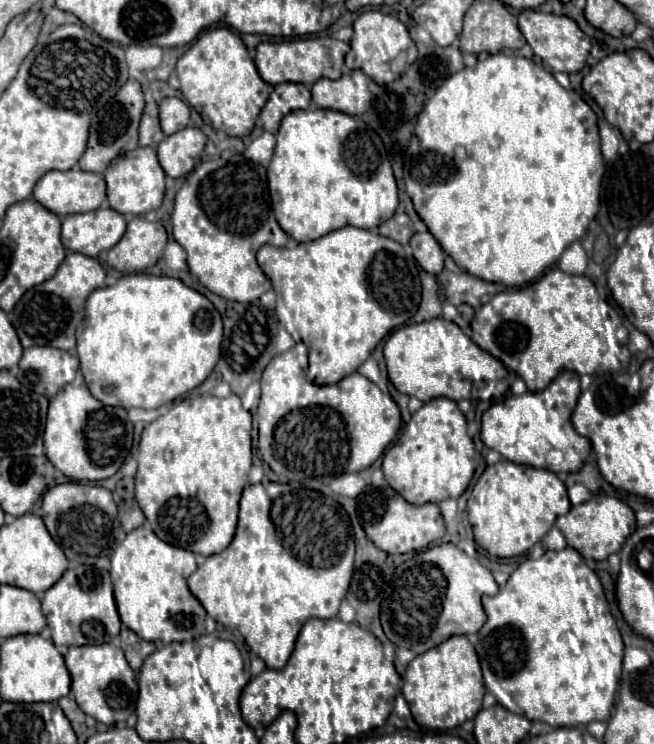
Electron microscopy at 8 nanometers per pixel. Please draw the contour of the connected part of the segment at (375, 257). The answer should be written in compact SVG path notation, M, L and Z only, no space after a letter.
M354 226L334 230L318 240L298 244L292 250L266 244L258 250L258 266L270 278L272 288L278 294L276 314L280 324L294 336L296 342L302 340L308 346L308 378L314 384L336 384L348 374L356 372L358 366L364 364L366 358L374 352L378 342L390 330L408 322L416 314L420 304L420 282L412 278L406 266L402 244Z

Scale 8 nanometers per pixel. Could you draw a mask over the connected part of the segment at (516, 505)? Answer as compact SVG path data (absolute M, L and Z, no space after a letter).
M500 460L488 466L478 478L468 500L468 518L474 530L474 540L490 556L510 558L528 552L554 526L560 514L570 510L570 500L564 482L550 470L518 466Z

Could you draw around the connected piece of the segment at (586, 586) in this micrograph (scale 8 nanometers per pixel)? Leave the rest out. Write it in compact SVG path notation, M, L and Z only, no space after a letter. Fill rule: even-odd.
M564 548L560 552L554 550L546 550L540 558L536 560L524 560L508 578L504 590L500 590L496 596L484 596L482 606L486 610L486 624L482 626L482 630L478 632L480 640L476 644L476 652L480 656L480 666L482 666L482 674L484 674L484 686L486 690L498 700L500 706L508 708L514 714L524 714L528 720L538 720L538 722L546 722L554 728L562 728L562 726L582 726L594 720L608 720L610 718L610 708L614 706L614 694L616 694L616 686L618 686L618 678L622 672L622 654L624 654L624 644L622 644L622 636L616 628L616 622L608 610L608 602L602 590L602 584L596 576L596 572L592 568L588 568L584 564L584 558L574 550L574 548ZM502 648L512 648L510 654L506 656Z

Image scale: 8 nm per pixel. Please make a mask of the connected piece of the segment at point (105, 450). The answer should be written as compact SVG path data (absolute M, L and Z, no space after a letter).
M66 384L52 400L50 400L50 408L48 408L48 418L46 418L46 430L44 430L44 448L46 448L46 456L48 460L68 478L76 480L76 482L98 482L104 478L110 478L118 472L118 468L122 466L126 454L130 452L132 440L130 444L126 442L126 428L122 424L122 420L114 414L112 408L106 408L104 404L100 404L86 386L72 386Z

